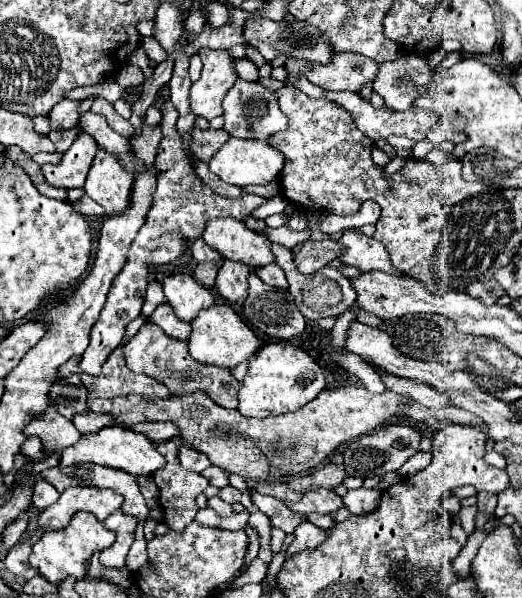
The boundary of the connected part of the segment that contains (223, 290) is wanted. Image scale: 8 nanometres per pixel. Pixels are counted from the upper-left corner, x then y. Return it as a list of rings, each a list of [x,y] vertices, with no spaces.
[[[224,259],[216,275],[216,291],[230,303],[244,303],[250,269],[244,263]]]

